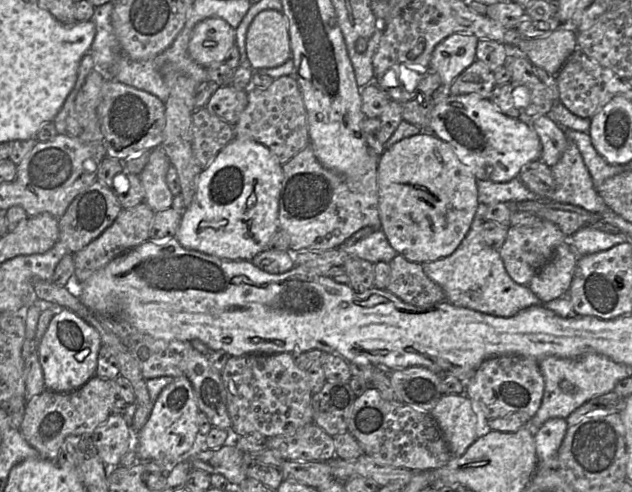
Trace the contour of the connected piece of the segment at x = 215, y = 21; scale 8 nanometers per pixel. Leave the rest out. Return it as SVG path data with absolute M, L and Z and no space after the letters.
M211 17L199 22L193 29L188 44L192 60L207 68L221 64L235 44L235 29L225 20Z

